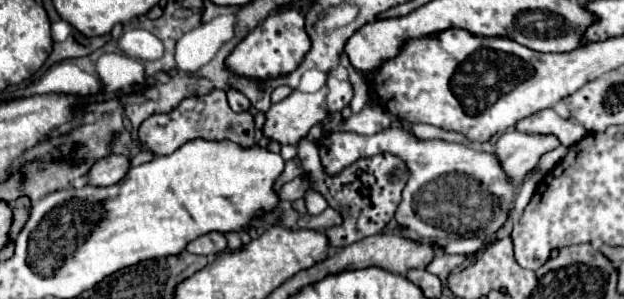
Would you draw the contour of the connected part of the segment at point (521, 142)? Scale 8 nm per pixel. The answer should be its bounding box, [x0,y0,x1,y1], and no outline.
[495,131,559,181]

